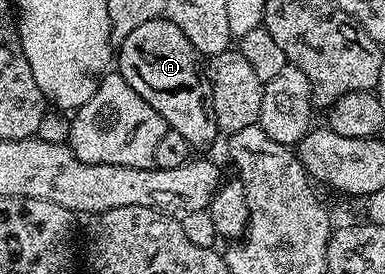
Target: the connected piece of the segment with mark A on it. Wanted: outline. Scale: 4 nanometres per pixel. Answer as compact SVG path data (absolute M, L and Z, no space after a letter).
M165 16L140 23L140 27L117 46L116 71L136 95L156 107L169 128L180 131L180 135L188 139L191 150L206 149L214 140L219 140L210 79L204 72L203 58L176 23L167 21Z

